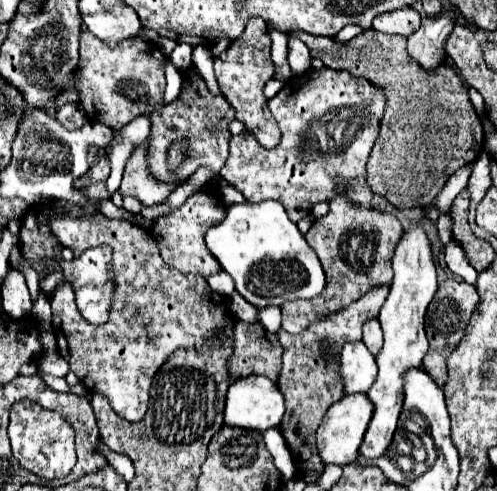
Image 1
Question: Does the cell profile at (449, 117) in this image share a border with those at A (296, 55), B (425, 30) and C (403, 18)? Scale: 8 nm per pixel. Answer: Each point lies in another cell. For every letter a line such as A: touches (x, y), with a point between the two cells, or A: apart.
A: touches (303, 42)
B: touches (417, 62)
C: touches (388, 33)

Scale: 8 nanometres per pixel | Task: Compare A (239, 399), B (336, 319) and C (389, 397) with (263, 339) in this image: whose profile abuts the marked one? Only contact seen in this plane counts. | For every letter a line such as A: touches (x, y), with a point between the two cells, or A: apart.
A: touches (256, 374)
B: touches (282, 356)
C: apart

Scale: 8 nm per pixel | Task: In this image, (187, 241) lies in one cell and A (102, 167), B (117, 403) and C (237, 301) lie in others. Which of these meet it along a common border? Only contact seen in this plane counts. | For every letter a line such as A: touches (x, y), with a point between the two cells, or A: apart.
A: apart
B: touches (161, 255)
C: apart

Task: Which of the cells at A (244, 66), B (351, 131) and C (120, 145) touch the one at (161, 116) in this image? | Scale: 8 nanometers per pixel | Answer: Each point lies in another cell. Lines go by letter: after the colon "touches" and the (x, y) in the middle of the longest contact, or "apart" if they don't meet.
A: touches (230, 103)
B: touches (227, 155)
C: touches (135, 118)

